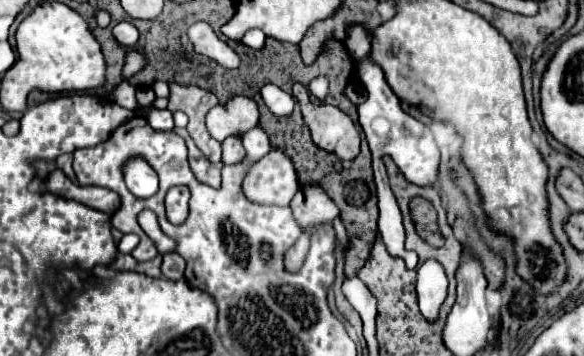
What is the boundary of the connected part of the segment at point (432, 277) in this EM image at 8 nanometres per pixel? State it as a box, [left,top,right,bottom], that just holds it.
[417,261,447,321]

